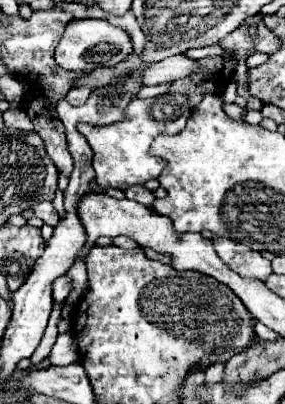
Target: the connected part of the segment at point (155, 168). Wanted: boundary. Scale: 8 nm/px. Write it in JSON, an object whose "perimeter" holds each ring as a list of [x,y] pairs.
{"perimeter":[[[163,94],[157,98],[137,98],[127,106],[125,120],[111,124],[111,126],[87,126],[79,124],[79,132],[87,138],[91,150],[95,152],[93,158],[93,168],[97,172],[97,184],[101,188],[127,188],[135,184],[145,184],[151,178],[157,178],[165,166],[165,162],[157,156],[149,154],[151,142],[159,134],[179,134],[189,116],[191,116],[191,106],[185,94]]]}

